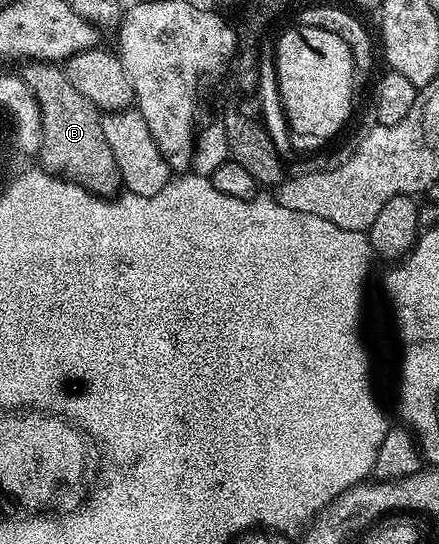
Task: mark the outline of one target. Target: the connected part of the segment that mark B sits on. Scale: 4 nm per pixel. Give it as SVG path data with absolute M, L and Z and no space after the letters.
M30 60L20 69L21 80L31 90L41 111L40 167L78 184L96 196L112 198L122 187L119 166L107 138L103 138L102 113L67 78L64 67L48 60Z

